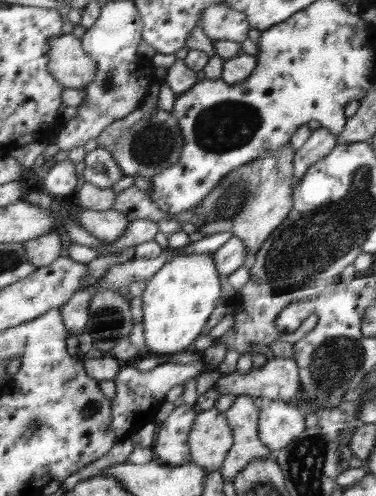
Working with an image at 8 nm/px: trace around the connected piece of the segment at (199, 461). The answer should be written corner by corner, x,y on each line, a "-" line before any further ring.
215,407
200,411
188,436
192,462
208,470
219,470
234,441
226,412
217,412

